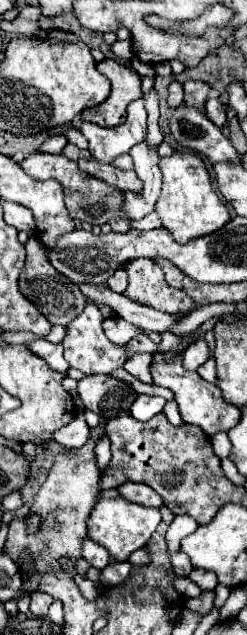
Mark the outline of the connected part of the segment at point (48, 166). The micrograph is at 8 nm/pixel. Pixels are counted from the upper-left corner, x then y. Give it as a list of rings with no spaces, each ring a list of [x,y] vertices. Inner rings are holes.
[[[33,153],[33,155],[29,155],[29,157],[21,163],[21,167],[23,167],[23,171],[25,171],[29,177],[33,177],[33,179],[37,179],[37,181],[45,181],[45,179],[57,179],[57,181],[59,181],[63,187],[63,193],[65,193],[65,205],[69,211],[69,215],[71,215],[71,219],[79,220],[83,223],[91,223],[91,225],[103,225],[103,223],[107,223],[107,221],[111,221],[111,219],[123,217],[123,211],[119,209],[119,205],[123,205],[125,193],[119,191],[119,189],[113,189],[111,185],[107,185],[107,183],[103,183],[103,181],[99,181],[99,179],[87,175],[87,173],[83,173],[83,171],[77,167],[75,161],[71,161],[71,159],[63,157],[63,155]],[[93,203],[105,205],[107,211],[105,211],[101,217],[89,217],[83,207],[85,207],[85,205],[93,205]]]

